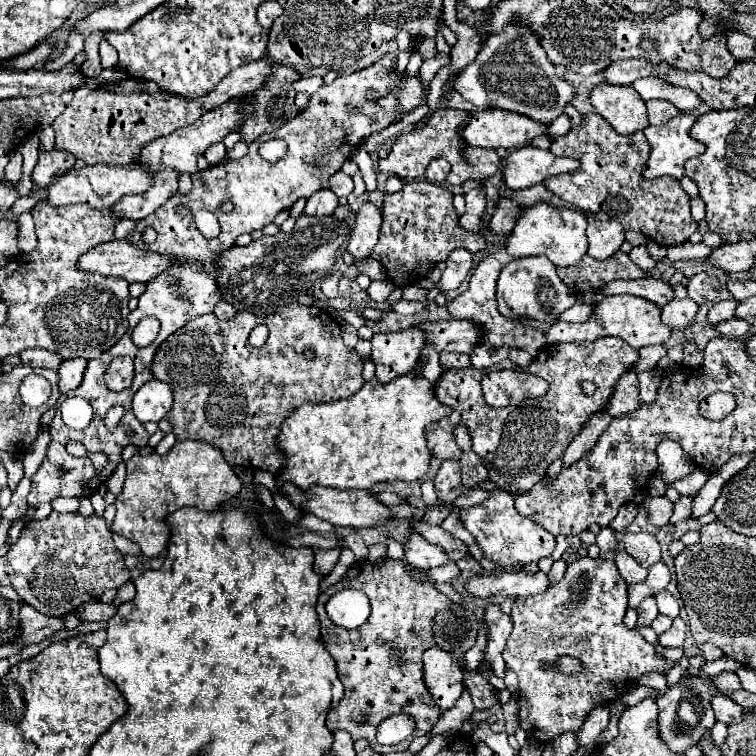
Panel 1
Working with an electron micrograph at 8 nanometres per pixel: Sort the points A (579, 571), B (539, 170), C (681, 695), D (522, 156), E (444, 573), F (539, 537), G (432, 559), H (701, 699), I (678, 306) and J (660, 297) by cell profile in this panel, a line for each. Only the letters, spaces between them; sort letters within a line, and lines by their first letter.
A
B D
C H
E
F
G
I
J

